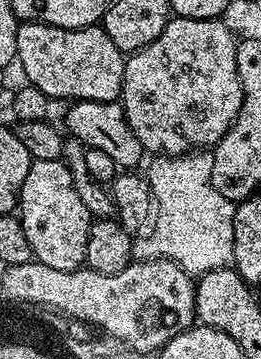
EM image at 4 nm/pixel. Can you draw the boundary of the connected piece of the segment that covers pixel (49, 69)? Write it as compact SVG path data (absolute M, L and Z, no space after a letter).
M21 22L17 28L17 57L16 61L21 62L21 70L25 73L24 81L30 86L39 88L39 92L47 92L47 96L59 98L62 100L72 100L73 102L115 102L120 99L121 85L123 84L123 72L125 71L126 55L121 53L119 48L115 48L115 43L111 40L111 36L107 36L104 25L84 26L83 28L75 28L68 30L67 28L55 28L46 22Z

